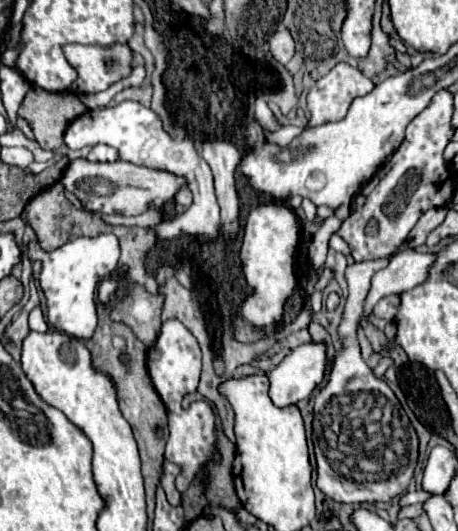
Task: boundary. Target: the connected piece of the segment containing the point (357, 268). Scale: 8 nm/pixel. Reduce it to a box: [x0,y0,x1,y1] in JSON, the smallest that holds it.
[312,255,418,503]

